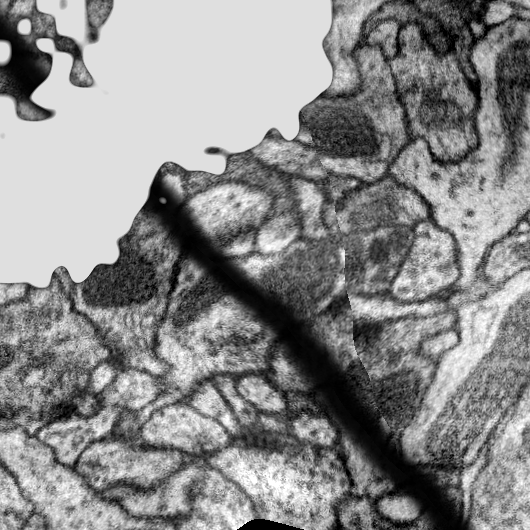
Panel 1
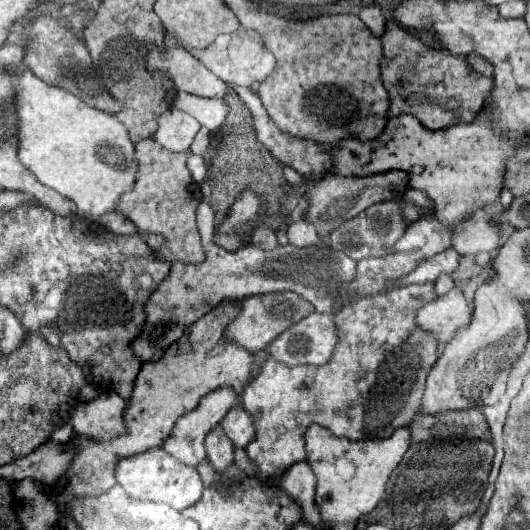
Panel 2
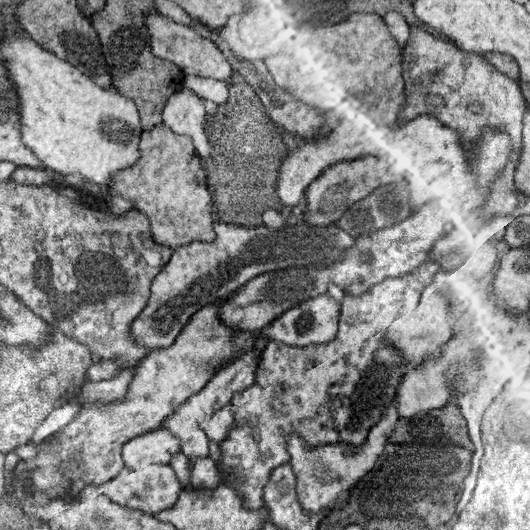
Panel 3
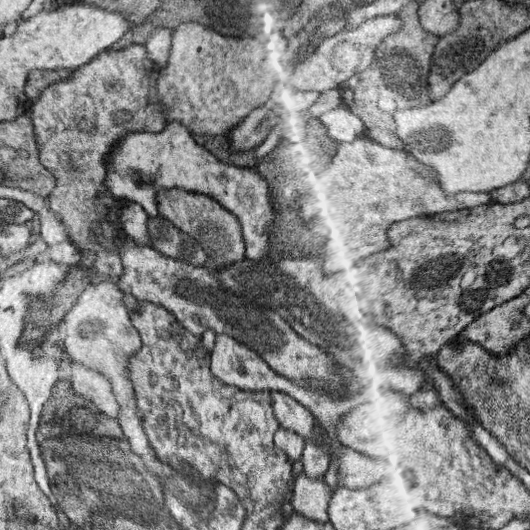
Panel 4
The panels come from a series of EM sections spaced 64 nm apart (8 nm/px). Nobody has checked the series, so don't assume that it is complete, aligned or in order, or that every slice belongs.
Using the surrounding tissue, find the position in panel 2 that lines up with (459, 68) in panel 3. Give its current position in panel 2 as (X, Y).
(436, 70)

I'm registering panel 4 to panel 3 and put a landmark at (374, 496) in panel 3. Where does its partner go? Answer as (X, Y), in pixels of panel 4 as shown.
(139, 498)

